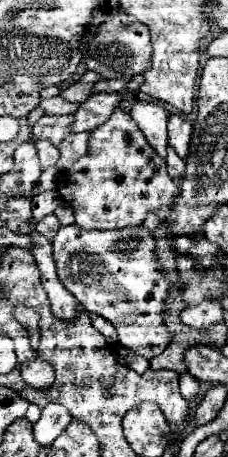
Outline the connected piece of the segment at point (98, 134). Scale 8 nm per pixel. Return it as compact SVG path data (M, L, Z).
M122 109L90 133L88 153L74 163L68 177L58 177L58 195L74 209L76 225L86 231L140 225L148 211L156 211L160 219L166 219L176 193L178 185L168 177L164 159L148 145L132 117Z

